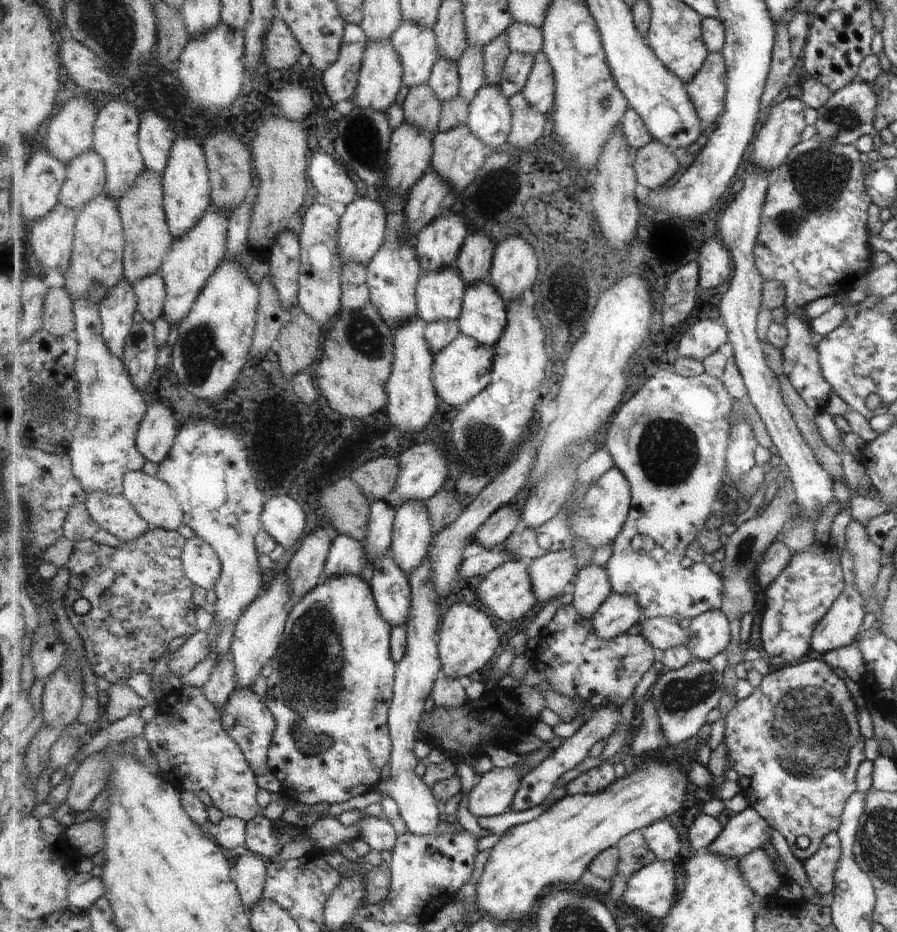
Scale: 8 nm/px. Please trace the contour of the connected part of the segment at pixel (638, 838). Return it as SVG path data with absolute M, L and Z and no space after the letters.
M641 831L624 836L618 842L617 848L620 850L618 874L623 875L626 880L658 859Z

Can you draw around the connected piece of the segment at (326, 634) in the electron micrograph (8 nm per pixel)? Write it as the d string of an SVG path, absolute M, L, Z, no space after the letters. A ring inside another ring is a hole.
M346 574L323 579L315 589L310 590L303 597L295 601L292 613L289 615L285 632L281 635L280 648L272 658L270 665L272 673L268 679L268 690L265 704L274 714L277 728L274 732L274 741L269 751L270 769L281 781L282 795L292 802L308 804L335 804L345 802L365 792L371 792L381 781L381 770L389 764L392 757L393 743L390 734L390 710L394 699L396 685L396 670L398 663L392 657L392 626L383 618L376 603L372 586L367 584L362 575Z

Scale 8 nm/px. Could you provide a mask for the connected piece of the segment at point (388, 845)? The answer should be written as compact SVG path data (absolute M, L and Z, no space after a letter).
M364 817L358 821L360 838L371 848L379 852L393 852L397 846L399 833L387 819L381 817Z

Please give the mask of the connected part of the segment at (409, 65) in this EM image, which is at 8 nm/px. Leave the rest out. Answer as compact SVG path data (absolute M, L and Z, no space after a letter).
M403 18L394 32L392 43L402 62L404 85L408 92L427 85L441 57L434 27Z

